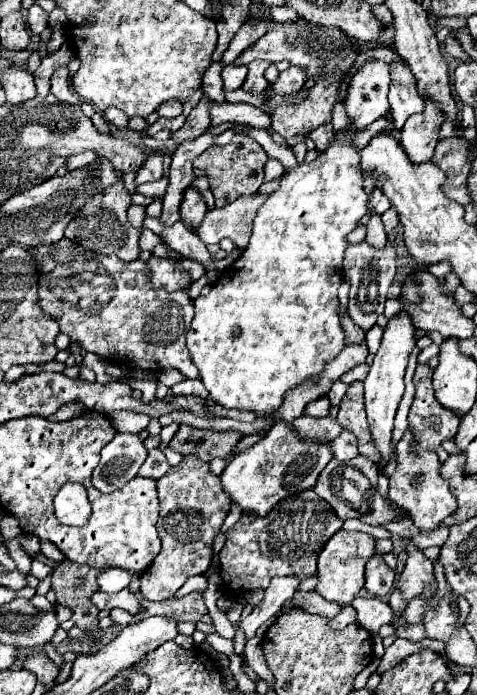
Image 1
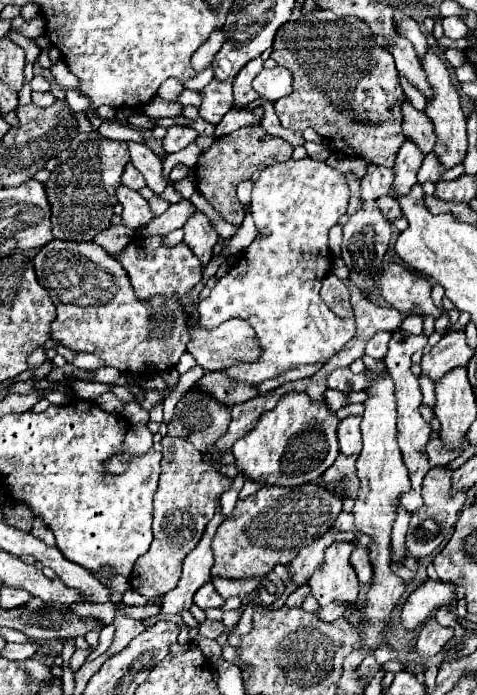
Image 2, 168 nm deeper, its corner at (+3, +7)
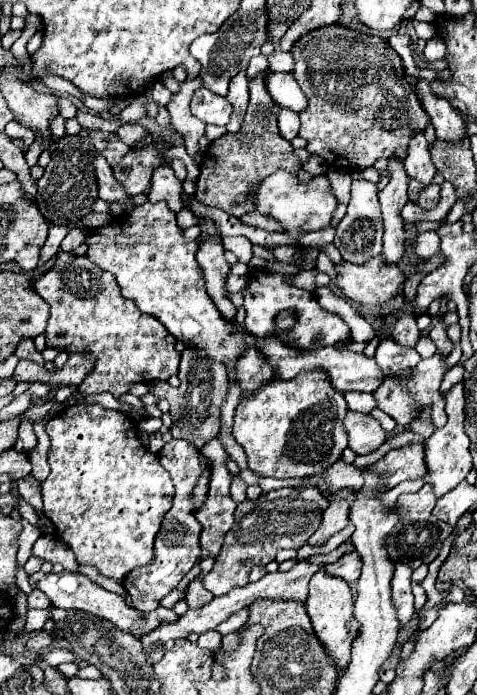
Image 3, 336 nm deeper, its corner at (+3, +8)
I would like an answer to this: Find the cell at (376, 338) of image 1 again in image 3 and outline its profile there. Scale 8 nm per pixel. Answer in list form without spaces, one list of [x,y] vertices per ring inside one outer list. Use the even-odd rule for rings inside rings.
[[[382,339],[376,349],[376,361],[384,375],[396,375],[404,369],[412,369],[420,363],[420,355],[414,349],[402,347],[392,339]]]

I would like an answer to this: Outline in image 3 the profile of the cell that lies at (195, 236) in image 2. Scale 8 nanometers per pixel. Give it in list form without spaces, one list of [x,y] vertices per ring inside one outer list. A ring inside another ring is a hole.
[[[214,237],[210,241],[202,239],[200,251],[198,251],[198,263],[204,269],[208,295],[212,297],[212,301],[218,307],[220,315],[226,321],[234,323],[236,307],[228,299],[228,291],[226,291],[226,279],[230,275],[230,265],[224,259],[224,247],[222,247],[222,243],[220,243],[218,237]]]

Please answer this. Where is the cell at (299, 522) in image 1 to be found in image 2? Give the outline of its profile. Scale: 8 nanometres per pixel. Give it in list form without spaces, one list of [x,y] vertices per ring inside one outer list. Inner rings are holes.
[[[302,484],[294,488],[262,486],[246,500],[238,500],[232,516],[216,530],[212,542],[212,576],[230,580],[258,576],[266,580],[268,572],[272,572],[276,564],[288,564],[298,556],[300,548],[324,536],[340,512],[342,500],[318,484]]]

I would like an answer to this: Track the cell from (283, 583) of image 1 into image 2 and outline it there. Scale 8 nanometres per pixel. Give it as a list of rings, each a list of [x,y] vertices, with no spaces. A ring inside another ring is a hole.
[[[332,528],[332,530],[328,530],[328,534],[324,534],[324,538],[304,546],[300,550],[300,554],[290,564],[286,564],[286,566],[276,564],[274,574],[284,582],[284,586],[288,586],[288,584],[294,584],[294,586],[306,584],[310,580],[310,576],[316,572],[316,568],[320,568],[324,550],[334,540],[354,540],[354,534],[352,532],[336,532]]]

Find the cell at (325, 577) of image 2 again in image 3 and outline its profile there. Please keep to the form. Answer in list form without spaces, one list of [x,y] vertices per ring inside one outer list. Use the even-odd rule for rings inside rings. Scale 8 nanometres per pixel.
[[[324,567],[312,577],[310,587],[308,587],[308,599],[306,599],[306,613],[310,617],[312,629],[316,633],[316,637],[320,639],[320,643],[328,649],[328,653],[332,655],[334,665],[338,667],[338,677],[344,673],[344,669],[350,663],[350,649],[352,649],[352,641],[356,639],[358,631],[360,631],[360,623],[354,619],[354,597],[350,591],[350,585],[344,583],[344,579],[336,579],[330,575],[324,575]]]

